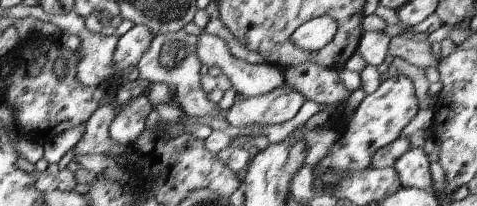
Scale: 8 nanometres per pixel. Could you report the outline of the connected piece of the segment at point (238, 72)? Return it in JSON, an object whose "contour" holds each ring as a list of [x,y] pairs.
{"contour":[[[197,31],[197,45],[195,45],[195,53],[197,53],[197,59],[201,65],[207,65],[207,67],[219,67],[221,69],[221,75],[225,75],[231,83],[231,89],[237,93],[237,97],[241,99],[249,99],[249,97],[259,97],[259,95],[265,95],[269,93],[271,89],[277,89],[277,87],[287,87],[287,83],[283,81],[283,75],[279,75],[279,69],[275,65],[267,65],[267,63],[255,63],[255,65],[249,65],[245,61],[239,61],[235,59],[227,45],[215,37],[215,35],[209,35],[209,33],[199,33]]]}

